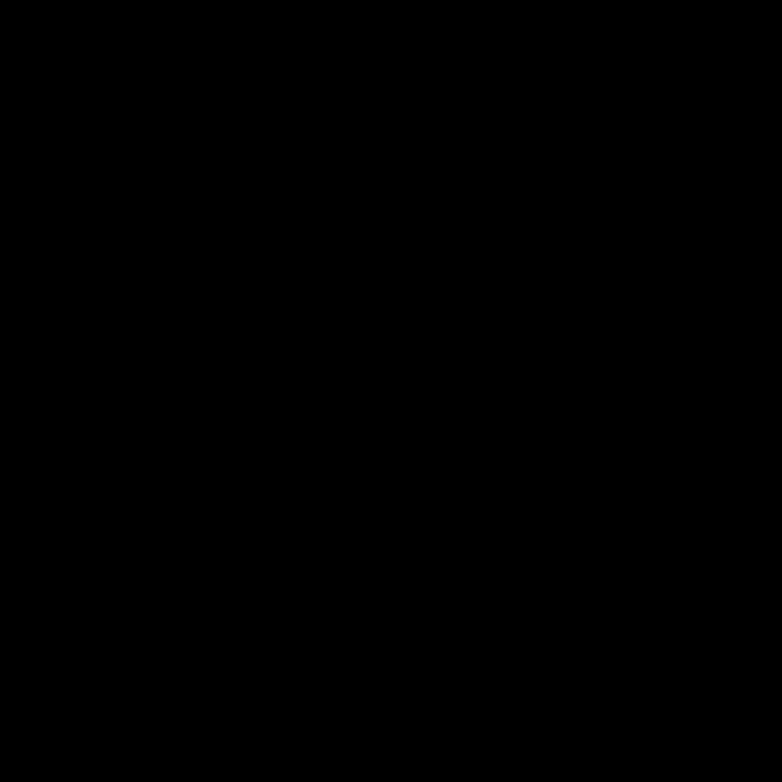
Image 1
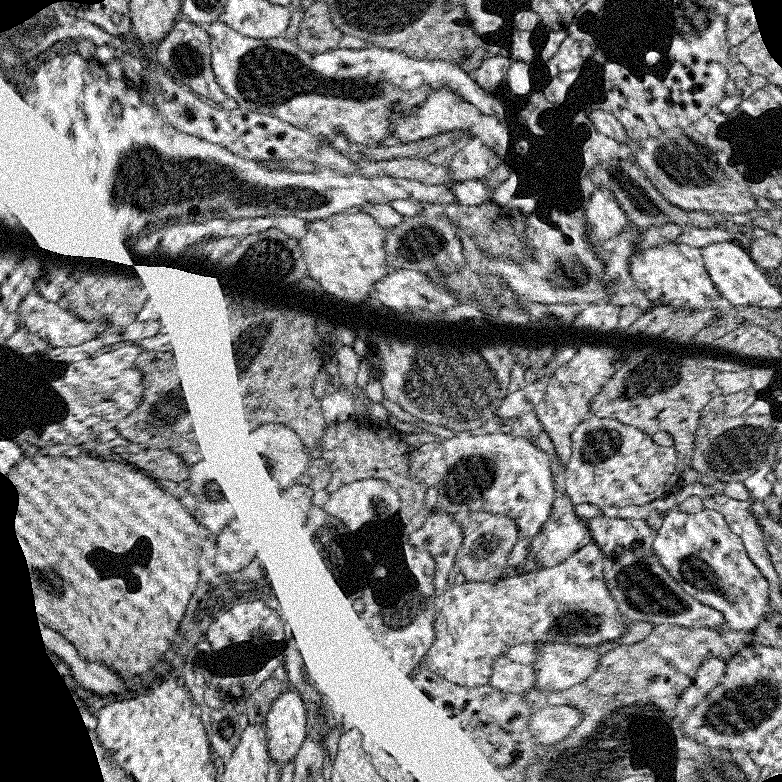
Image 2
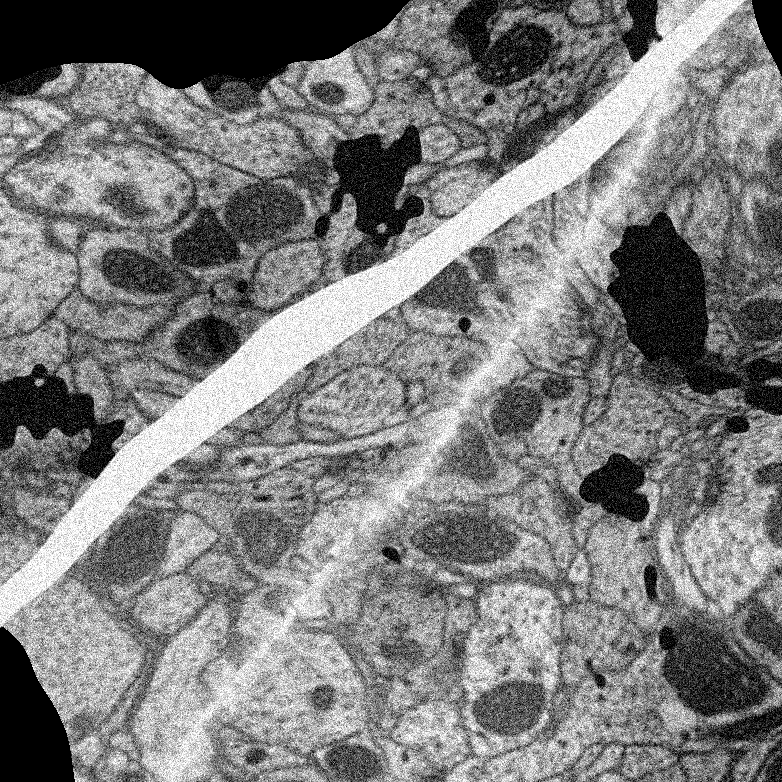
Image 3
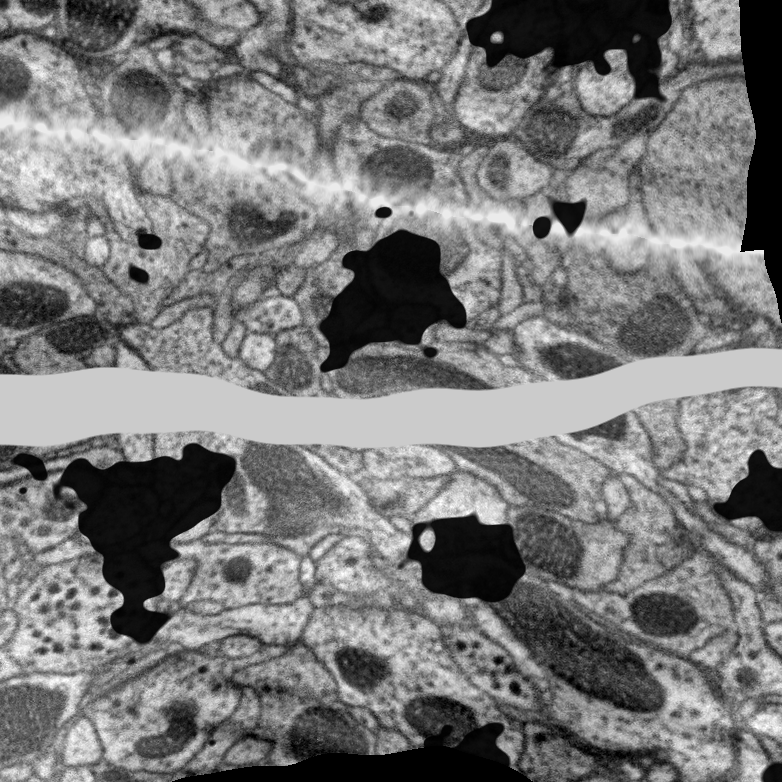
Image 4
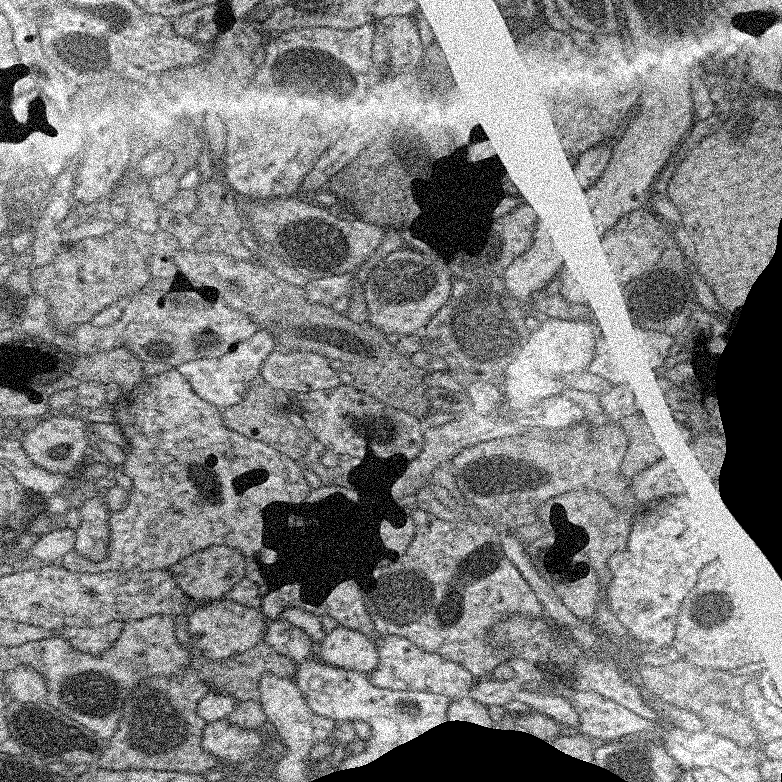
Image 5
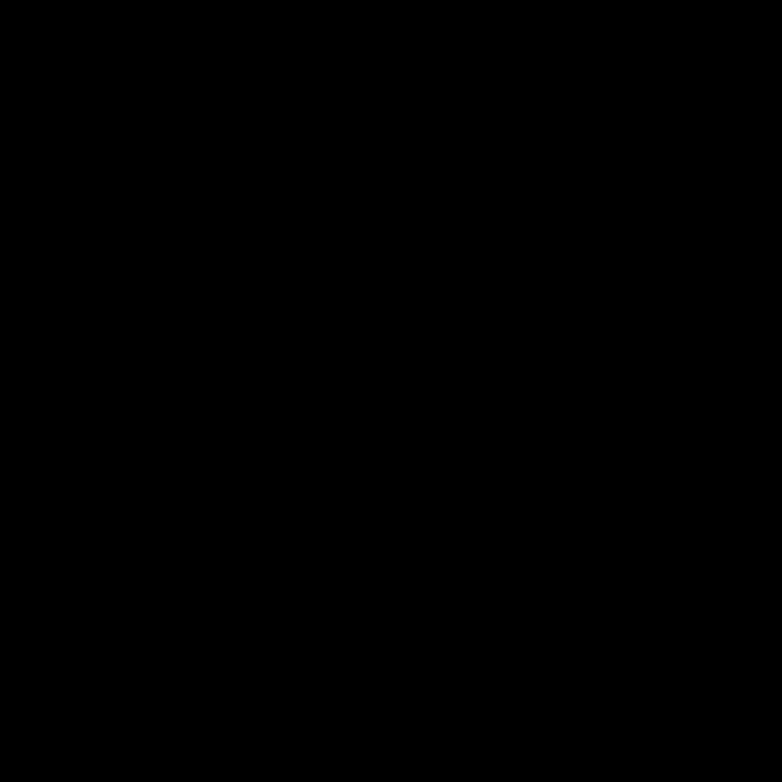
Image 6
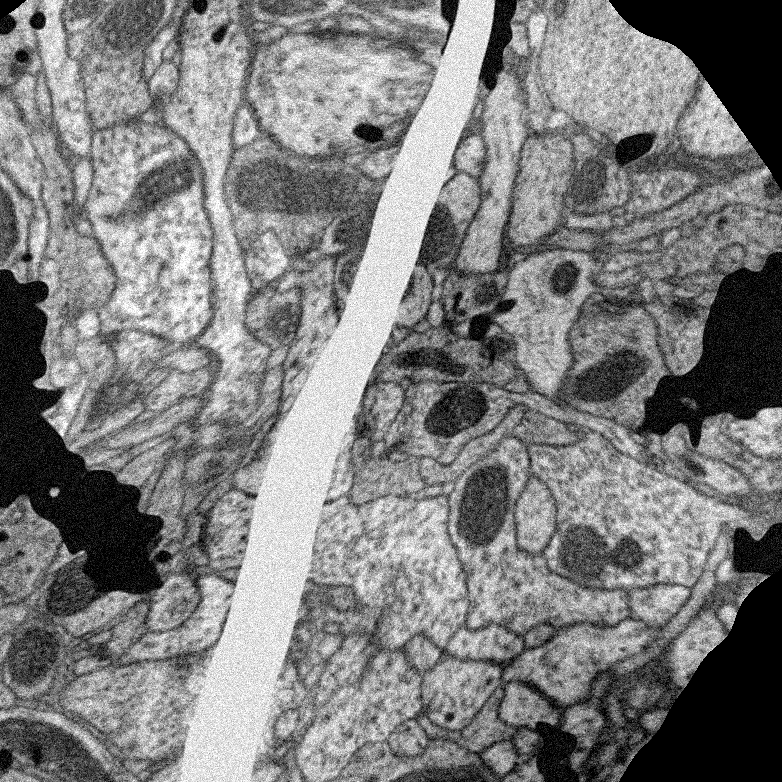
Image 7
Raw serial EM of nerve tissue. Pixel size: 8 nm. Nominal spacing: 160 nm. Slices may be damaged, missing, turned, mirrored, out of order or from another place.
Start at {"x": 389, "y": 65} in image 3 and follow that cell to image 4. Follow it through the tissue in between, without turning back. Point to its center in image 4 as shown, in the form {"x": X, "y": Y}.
{"x": 249, "y": 751}

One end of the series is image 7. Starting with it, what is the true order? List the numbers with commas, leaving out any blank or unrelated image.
7, 5, 3, 4, 2

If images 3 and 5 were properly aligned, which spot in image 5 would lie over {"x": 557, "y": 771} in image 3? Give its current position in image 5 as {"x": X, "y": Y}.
{"x": 270, "y": 3}

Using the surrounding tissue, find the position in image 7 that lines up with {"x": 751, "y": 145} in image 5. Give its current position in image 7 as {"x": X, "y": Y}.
{"x": 578, "y": 28}

